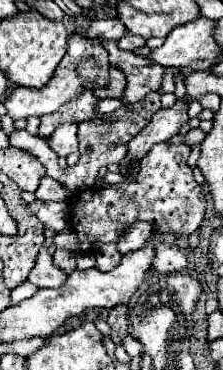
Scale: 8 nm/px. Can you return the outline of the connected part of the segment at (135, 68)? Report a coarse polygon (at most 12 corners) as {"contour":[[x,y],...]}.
{"contour":[[102,43],[110,63],[124,69],[124,103],[142,101],[160,91],[164,77],[156,65],[116,43]]}

